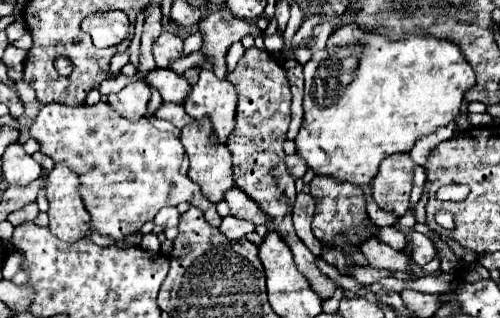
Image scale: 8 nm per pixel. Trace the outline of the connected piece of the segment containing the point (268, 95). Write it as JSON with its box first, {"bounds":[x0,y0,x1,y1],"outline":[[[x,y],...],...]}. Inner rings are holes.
{"bounds":[226,48,336,298],"outline":[[[248,48],[244,56],[240,58],[238,66],[226,76],[238,90],[238,108],[236,108],[236,128],[232,136],[228,136],[228,148],[232,152],[232,170],[234,170],[234,186],[244,190],[268,216],[268,230],[276,230],[282,240],[288,244],[296,268],[302,272],[302,276],[308,280],[312,290],[322,298],[332,298],[336,292],[336,282],[330,280],[326,274],[320,272],[316,266],[316,256],[304,246],[304,242],[296,236],[290,208],[296,200],[296,188],[294,188],[294,176],[288,172],[288,166],[284,162],[284,142],[286,132],[290,124],[290,84],[286,78],[286,68],[272,58],[270,52]]]}

